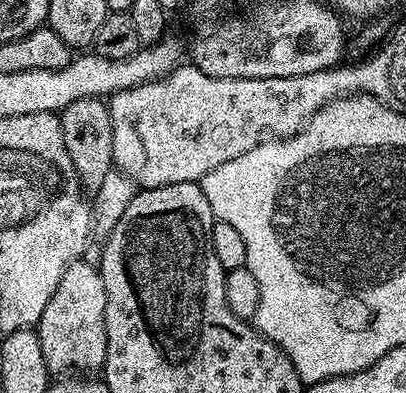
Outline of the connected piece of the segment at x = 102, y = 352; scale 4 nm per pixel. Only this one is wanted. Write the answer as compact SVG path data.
M86 261L72 263L64 276L60 276L60 284L56 284L56 292L52 294L52 300L48 300L48 308L44 308L36 327L40 349L44 352L44 364L54 376L90 372L86 370L101 371L106 365L104 280L101 269Z

